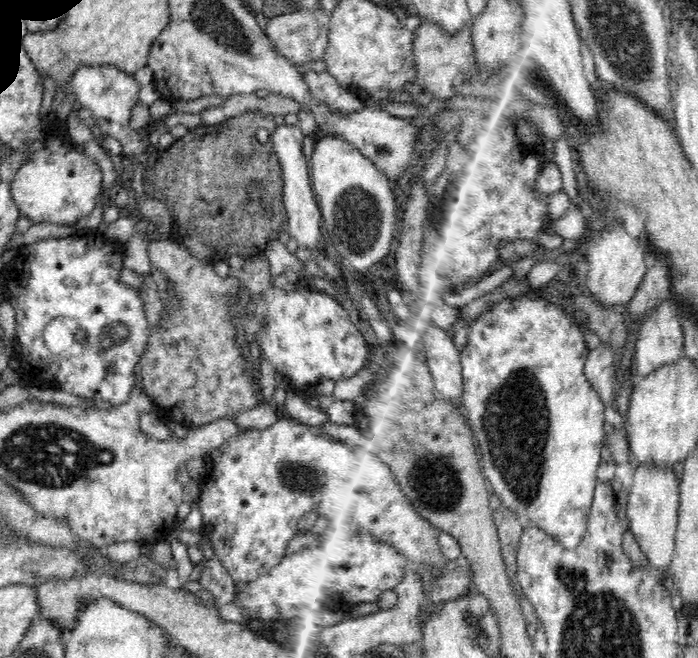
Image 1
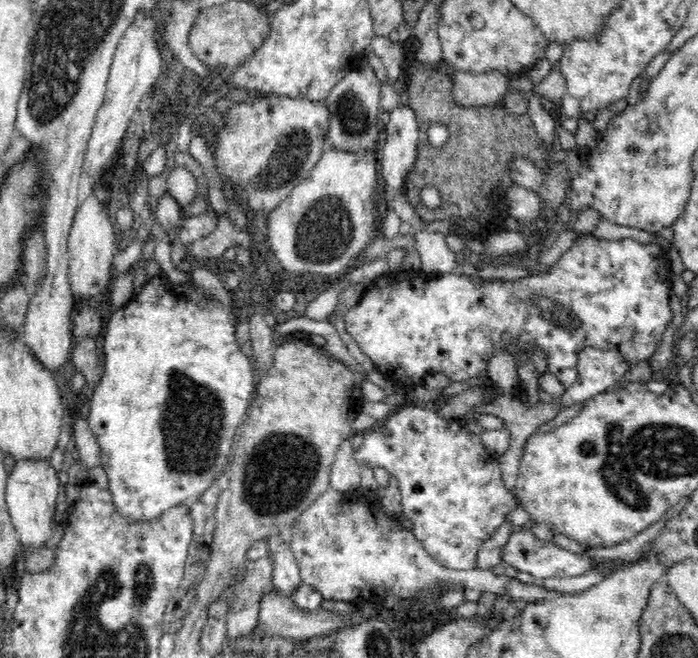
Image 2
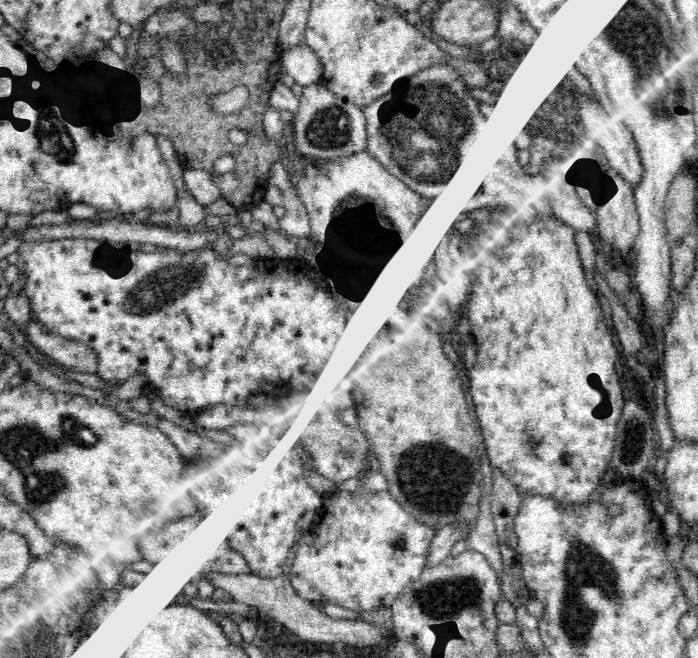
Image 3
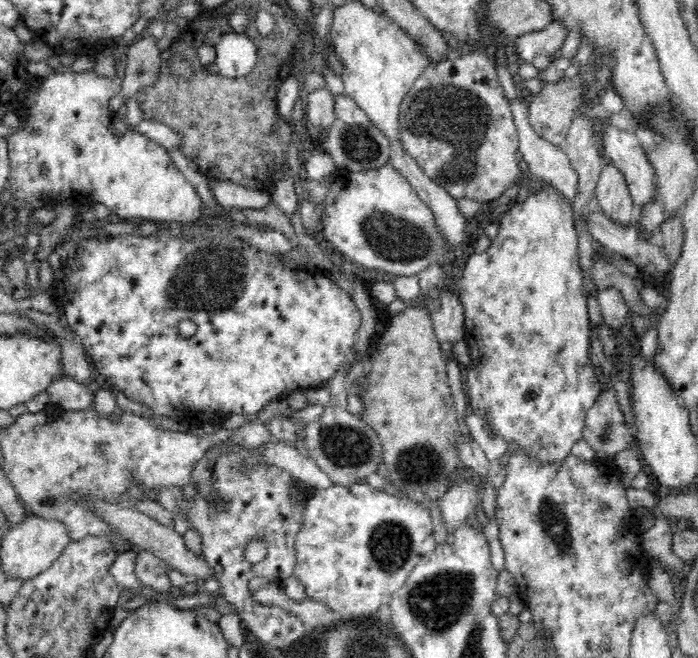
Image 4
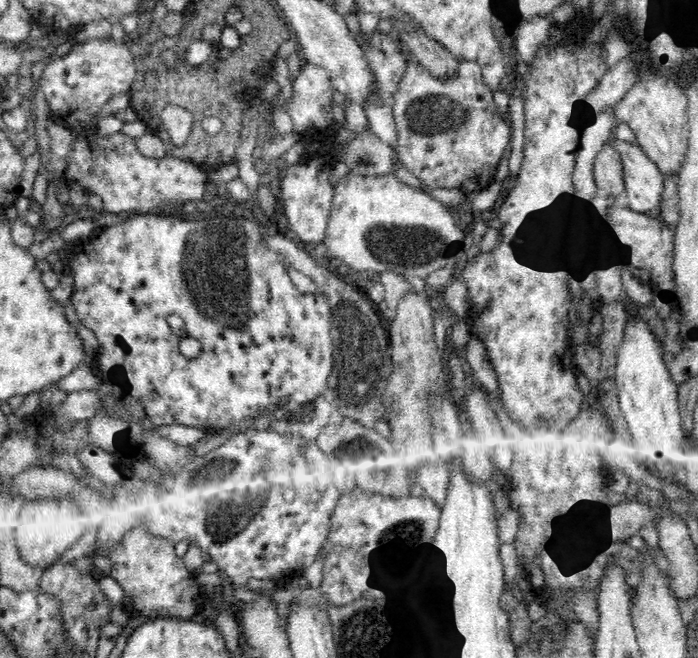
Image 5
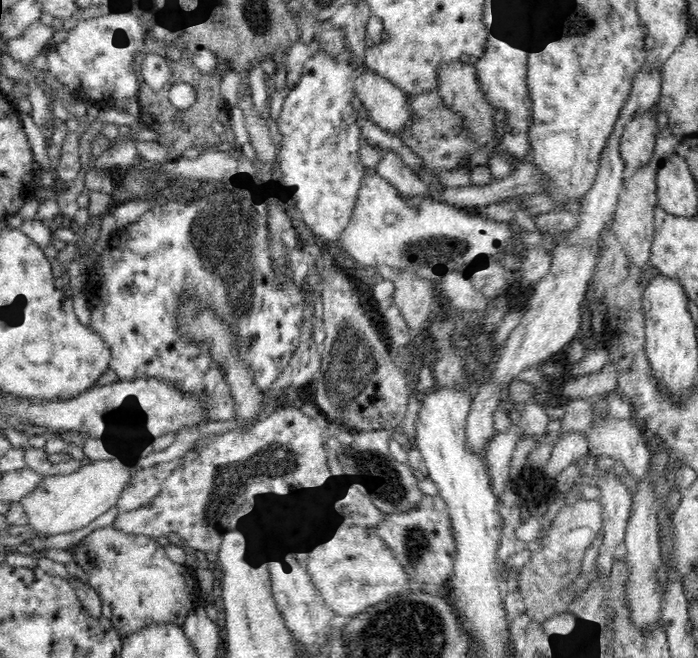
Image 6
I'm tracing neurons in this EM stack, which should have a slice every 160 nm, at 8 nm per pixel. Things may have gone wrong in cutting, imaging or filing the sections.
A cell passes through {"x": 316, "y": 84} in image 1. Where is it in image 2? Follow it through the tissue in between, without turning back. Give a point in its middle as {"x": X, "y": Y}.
{"x": 351, "y": 110}

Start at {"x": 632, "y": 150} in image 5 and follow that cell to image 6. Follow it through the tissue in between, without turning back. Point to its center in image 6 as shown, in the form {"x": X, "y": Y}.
{"x": 679, "y": 189}

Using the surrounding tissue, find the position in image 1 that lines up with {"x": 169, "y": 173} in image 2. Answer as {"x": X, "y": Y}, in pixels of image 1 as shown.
{"x": 527, "y": 163}

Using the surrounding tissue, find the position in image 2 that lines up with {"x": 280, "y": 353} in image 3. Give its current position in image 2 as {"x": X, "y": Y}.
{"x": 408, "y": 354}

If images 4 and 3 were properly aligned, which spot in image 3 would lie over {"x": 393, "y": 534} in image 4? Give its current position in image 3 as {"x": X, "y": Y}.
{"x": 403, "y": 534}

